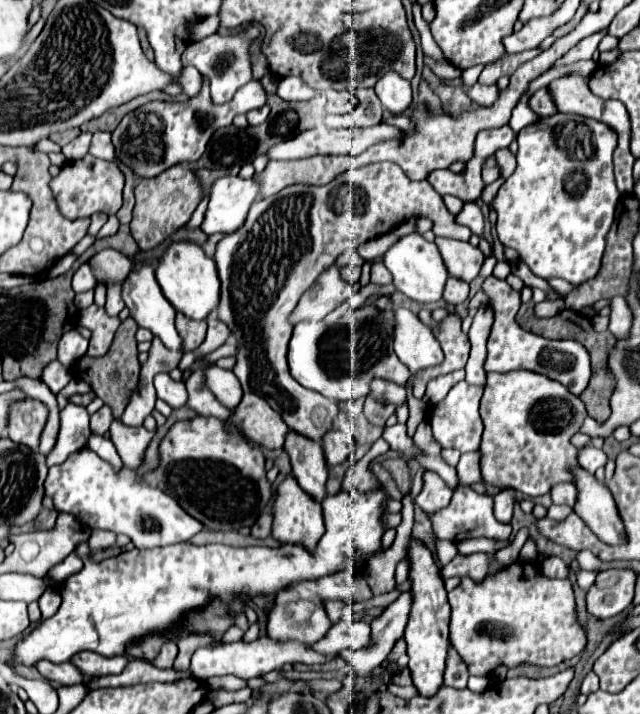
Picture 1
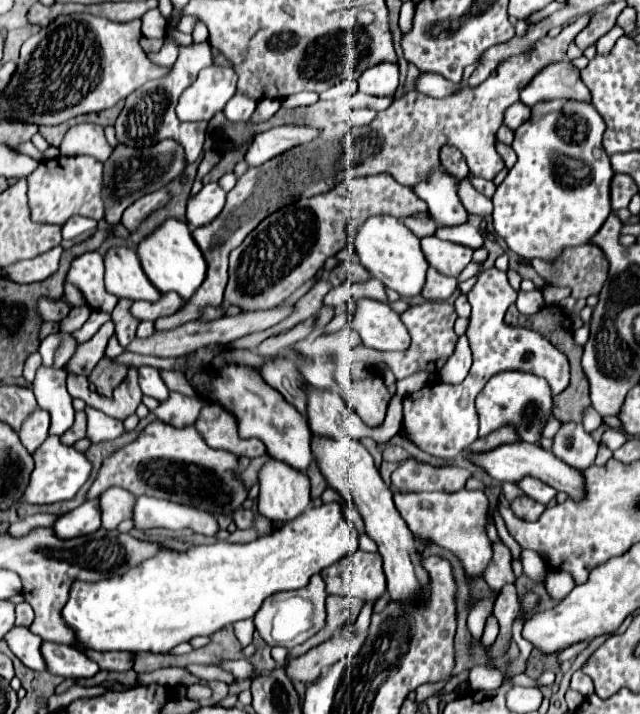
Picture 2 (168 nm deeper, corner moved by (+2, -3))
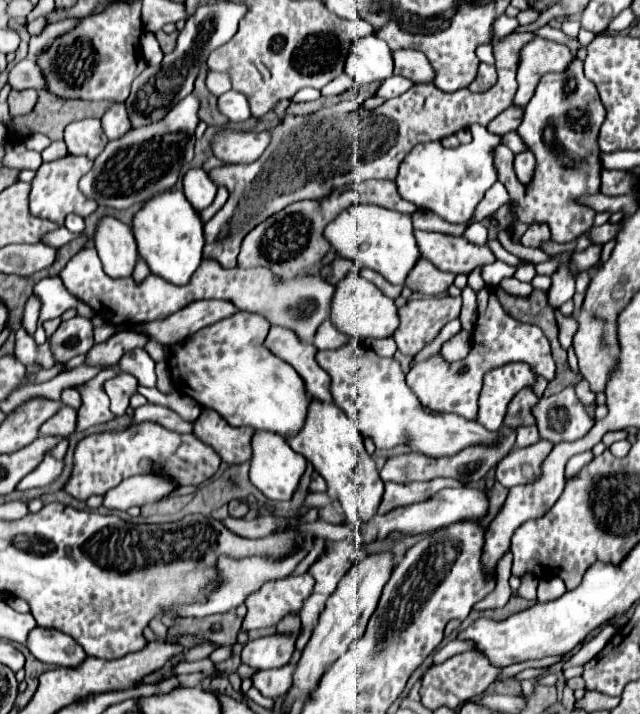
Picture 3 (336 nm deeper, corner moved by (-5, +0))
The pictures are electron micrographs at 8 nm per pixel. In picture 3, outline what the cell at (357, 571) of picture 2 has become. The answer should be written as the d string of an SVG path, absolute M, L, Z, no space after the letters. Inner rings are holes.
M348 542L332 544L328 552L308 568L308 574L316 582L314 592L332 594L340 578L350 570L350 564L354 564L360 556L362 556L362 550L356 546L350 546Z

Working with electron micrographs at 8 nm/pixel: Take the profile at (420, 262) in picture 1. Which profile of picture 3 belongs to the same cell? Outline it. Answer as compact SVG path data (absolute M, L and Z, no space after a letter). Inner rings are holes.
M354 204L342 214L338 214L326 228L324 238L336 256L346 256L362 268L372 268L380 272L390 284L404 284L406 272L420 252L412 234L412 220L408 214L400 214L374 204Z

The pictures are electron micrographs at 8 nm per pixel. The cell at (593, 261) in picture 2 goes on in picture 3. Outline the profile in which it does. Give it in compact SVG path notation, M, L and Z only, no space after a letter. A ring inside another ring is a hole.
M532 224L532 226L528 226L528 230L520 238L520 242L524 246L534 246L534 248L538 248L538 244L542 244L546 240L550 240L550 232L548 232L546 224Z

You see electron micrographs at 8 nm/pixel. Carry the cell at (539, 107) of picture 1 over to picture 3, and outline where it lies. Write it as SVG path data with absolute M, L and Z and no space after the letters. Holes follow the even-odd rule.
M506 108L506 112L500 112L490 124L488 124L488 132L490 134L506 134L506 132L512 132L518 128L518 120L522 120L522 108Z

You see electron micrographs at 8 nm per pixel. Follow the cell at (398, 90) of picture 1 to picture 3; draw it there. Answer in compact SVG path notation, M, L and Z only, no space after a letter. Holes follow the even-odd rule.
M364 36L354 42L346 58L346 74L354 78L356 84L370 84L374 80L386 80L392 76L390 48L384 40L374 36Z

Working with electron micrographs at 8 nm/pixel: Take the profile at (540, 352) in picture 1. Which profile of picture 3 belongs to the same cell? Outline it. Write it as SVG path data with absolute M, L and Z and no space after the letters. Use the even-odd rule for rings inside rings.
M482 288L477 294L477 321L474 328L474 350L460 362L448 364L440 352L414 364L408 372L408 386L418 396L422 406L434 412L454 412L474 420L478 414L478 392L482 390L482 376L486 370L508 364L508 362L526 362L532 372L544 376L546 380L554 378L556 366L550 354L550 344L542 330L532 324L524 324L508 316L498 298L490 288Z

